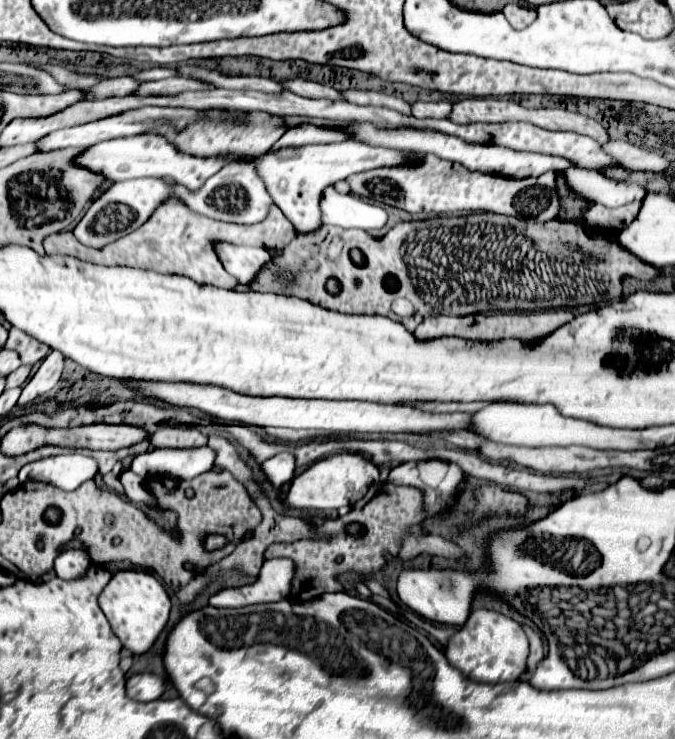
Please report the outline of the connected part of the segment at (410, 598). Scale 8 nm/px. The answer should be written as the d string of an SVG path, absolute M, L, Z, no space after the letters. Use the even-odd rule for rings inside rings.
M405 570L399 576L397 596L401 604L405 604L409 610L417 612L425 620L449 624L449 626L461 626L461 622L465 622L471 612L473 590L477 588L477 584L481 584L481 576L463 574L463 572Z

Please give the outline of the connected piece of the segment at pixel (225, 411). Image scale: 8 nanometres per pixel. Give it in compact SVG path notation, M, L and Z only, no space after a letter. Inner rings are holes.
M123 380L125 386L139 388L145 396L155 396L177 408L195 408L203 414L209 414L227 422L241 422L253 426L283 426L283 428L309 428L309 430L327 430L327 432L381 432L381 434L423 434L423 432L451 432L451 430L469 430L473 424L473 414L431 414L415 406L387 406L371 402L339 402L339 400L297 400L297 398L261 398L245 396L219 386L199 386L185 382L137 382Z

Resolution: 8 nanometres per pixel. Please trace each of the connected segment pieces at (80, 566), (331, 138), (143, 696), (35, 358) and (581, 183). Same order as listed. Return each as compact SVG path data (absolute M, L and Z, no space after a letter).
M67 550L55 558L53 572L57 578L75 580L89 570L89 558L83 550Z
M301 124L289 128L283 138L279 138L277 148L283 146L305 146L305 144L329 144L329 142L343 142L347 136L337 128L329 126L315 126L315 124Z
M137 674L127 680L127 696L135 702L159 700L165 692L165 678L157 674Z
M13 326L9 328L9 338L7 338L7 346L17 350L17 354L21 356L23 364L37 364L43 360L45 354L49 354L49 348L43 346L41 342L37 342L31 336L25 336L21 330L15 330Z
M569 168L565 170L567 184L579 192L585 200L593 200L597 204L605 206L623 206L633 200L643 200L645 190L635 184L623 184L613 182L609 178L603 178L595 170L583 170L583 168Z

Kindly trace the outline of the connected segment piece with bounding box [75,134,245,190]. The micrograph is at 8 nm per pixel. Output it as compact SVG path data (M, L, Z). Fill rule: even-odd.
M143 134L143 136L115 138L115 140L99 142L75 158L75 162L79 166L89 168L93 172L101 172L111 182L143 178L143 176L157 176L157 178L173 178L173 180L185 184L189 190L197 190L209 176L213 176L217 170L221 170L227 162L241 162L241 160L245 160L245 158L239 158L237 154L227 154L227 156L217 156L217 158L195 158L189 154L181 154L181 150L175 144L167 142L167 138L163 138L159 134Z

